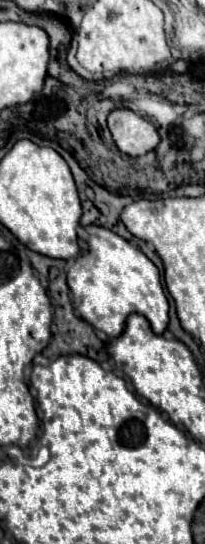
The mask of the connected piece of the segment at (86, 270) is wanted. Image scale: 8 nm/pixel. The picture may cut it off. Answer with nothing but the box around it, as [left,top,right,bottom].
[67,226,169,338]

